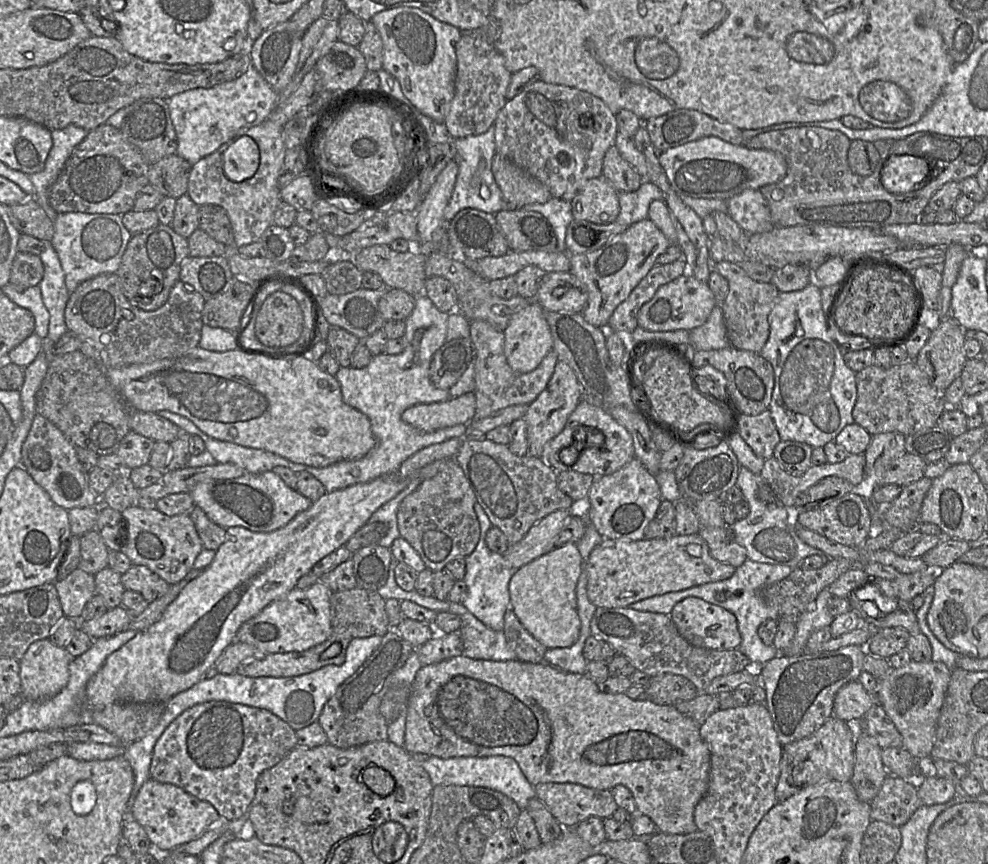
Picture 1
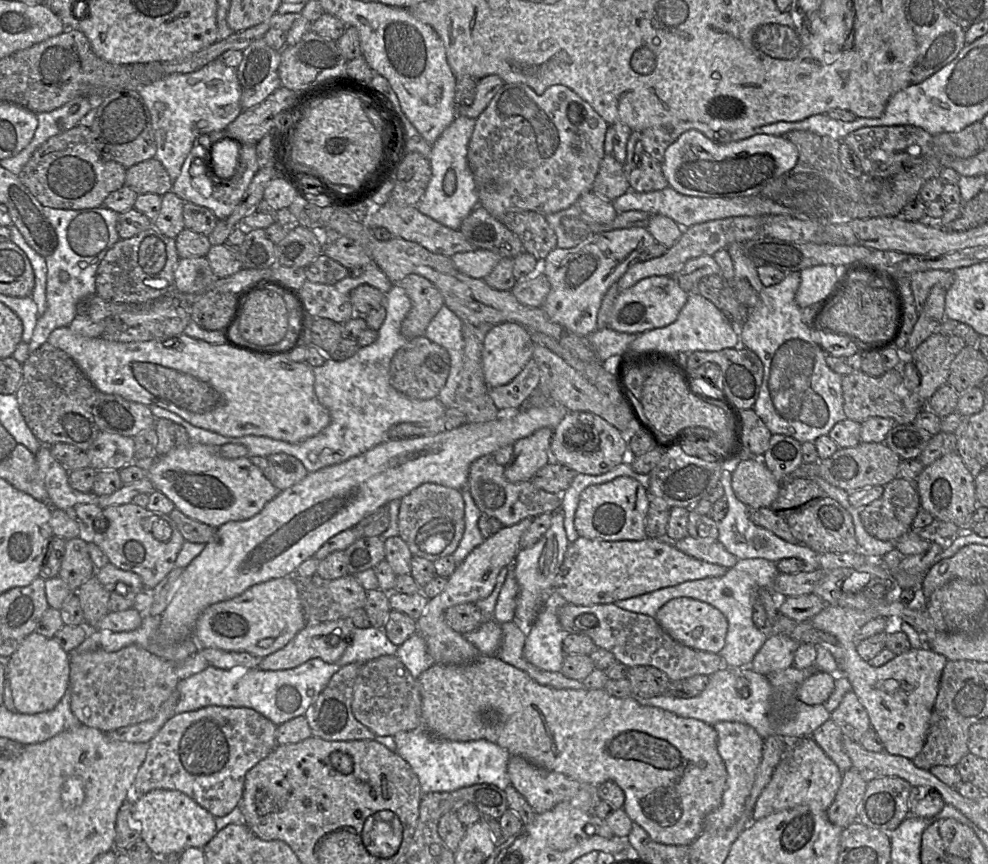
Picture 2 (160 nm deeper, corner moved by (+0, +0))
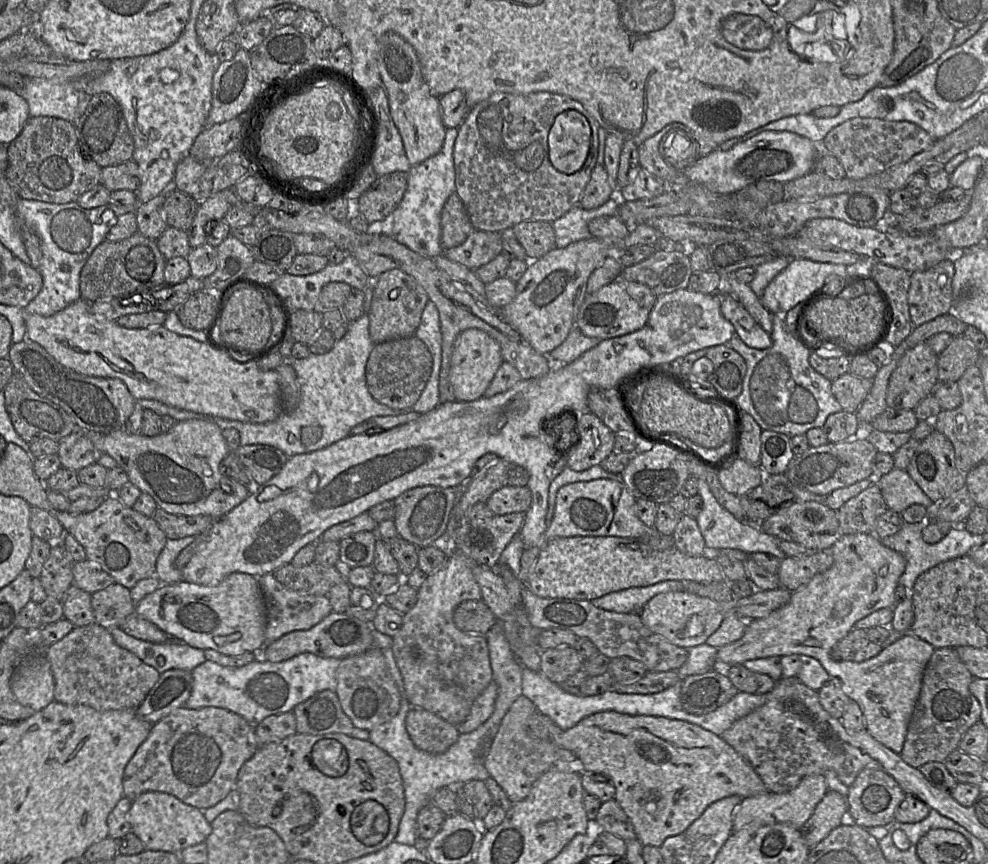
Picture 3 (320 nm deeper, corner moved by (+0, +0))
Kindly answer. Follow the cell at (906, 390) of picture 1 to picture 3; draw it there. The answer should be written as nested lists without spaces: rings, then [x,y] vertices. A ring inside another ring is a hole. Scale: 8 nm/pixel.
[[[848,372],[831,382],[831,390],[843,411],[856,413],[872,384],[872,379],[858,377]]]

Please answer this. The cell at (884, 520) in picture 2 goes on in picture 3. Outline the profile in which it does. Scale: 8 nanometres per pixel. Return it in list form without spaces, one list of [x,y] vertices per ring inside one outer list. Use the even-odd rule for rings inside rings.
[[[872,483],[836,510],[842,535],[874,534],[877,518],[887,509],[880,488]]]

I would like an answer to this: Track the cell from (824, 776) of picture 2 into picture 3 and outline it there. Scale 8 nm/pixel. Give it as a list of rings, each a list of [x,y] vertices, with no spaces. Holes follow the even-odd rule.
[[[809,775],[804,777],[792,790],[775,794],[769,791],[744,798],[733,816],[732,833],[748,826],[772,825],[782,823],[795,829],[800,829],[813,814],[815,807],[827,793],[828,787],[824,775]]]

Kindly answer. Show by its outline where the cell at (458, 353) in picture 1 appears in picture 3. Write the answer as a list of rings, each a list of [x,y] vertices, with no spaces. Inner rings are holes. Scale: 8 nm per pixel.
[[[414,334],[375,344],[365,367],[367,388],[379,403],[396,410],[407,410],[416,403],[431,372],[432,356],[425,343]]]

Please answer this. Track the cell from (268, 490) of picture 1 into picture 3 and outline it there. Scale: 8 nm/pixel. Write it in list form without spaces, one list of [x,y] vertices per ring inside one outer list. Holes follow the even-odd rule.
[[[200,419],[178,421],[167,433],[151,437],[128,434],[125,429],[107,434],[86,431],[86,436],[100,452],[115,459],[133,485],[152,496],[157,507],[170,514],[208,515],[213,519],[219,519],[242,503],[250,494],[248,486],[221,473],[219,465],[231,450],[222,436],[222,429],[210,421]]]

